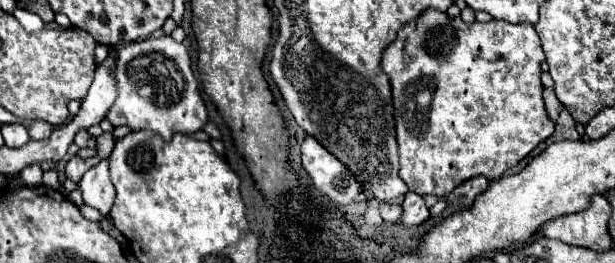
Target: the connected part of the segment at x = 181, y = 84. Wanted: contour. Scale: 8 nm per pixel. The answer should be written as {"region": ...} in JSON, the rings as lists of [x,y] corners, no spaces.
{"region":[[[151,36],[119,48],[117,82],[119,96],[107,114],[107,120],[115,128],[129,126],[133,132],[153,130],[163,140],[169,140],[177,132],[193,134],[203,130],[203,126],[209,122],[209,110],[191,70],[189,52],[171,36]]]}

